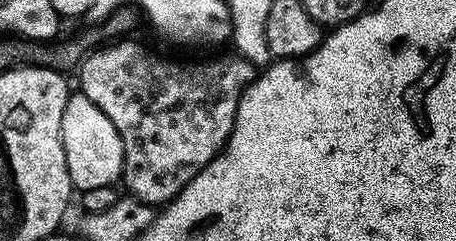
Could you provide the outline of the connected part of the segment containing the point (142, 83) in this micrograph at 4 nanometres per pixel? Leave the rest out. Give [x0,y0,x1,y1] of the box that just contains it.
[79,38,255,206]

